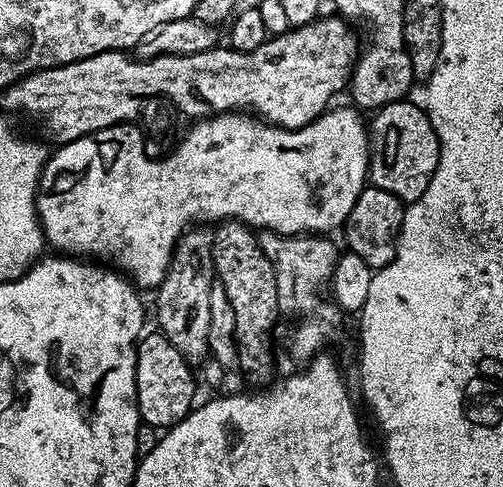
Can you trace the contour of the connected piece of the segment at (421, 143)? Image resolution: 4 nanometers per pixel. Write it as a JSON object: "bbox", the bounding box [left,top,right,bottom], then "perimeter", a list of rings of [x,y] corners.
{"bbox":[369,99,439,203],"perimeter":[[[404,99],[374,110],[372,117],[375,118],[369,121],[370,184],[381,191],[389,191],[389,195],[404,203],[421,199],[439,162],[439,136],[433,131],[426,108],[422,104],[414,105],[411,99]]]}

